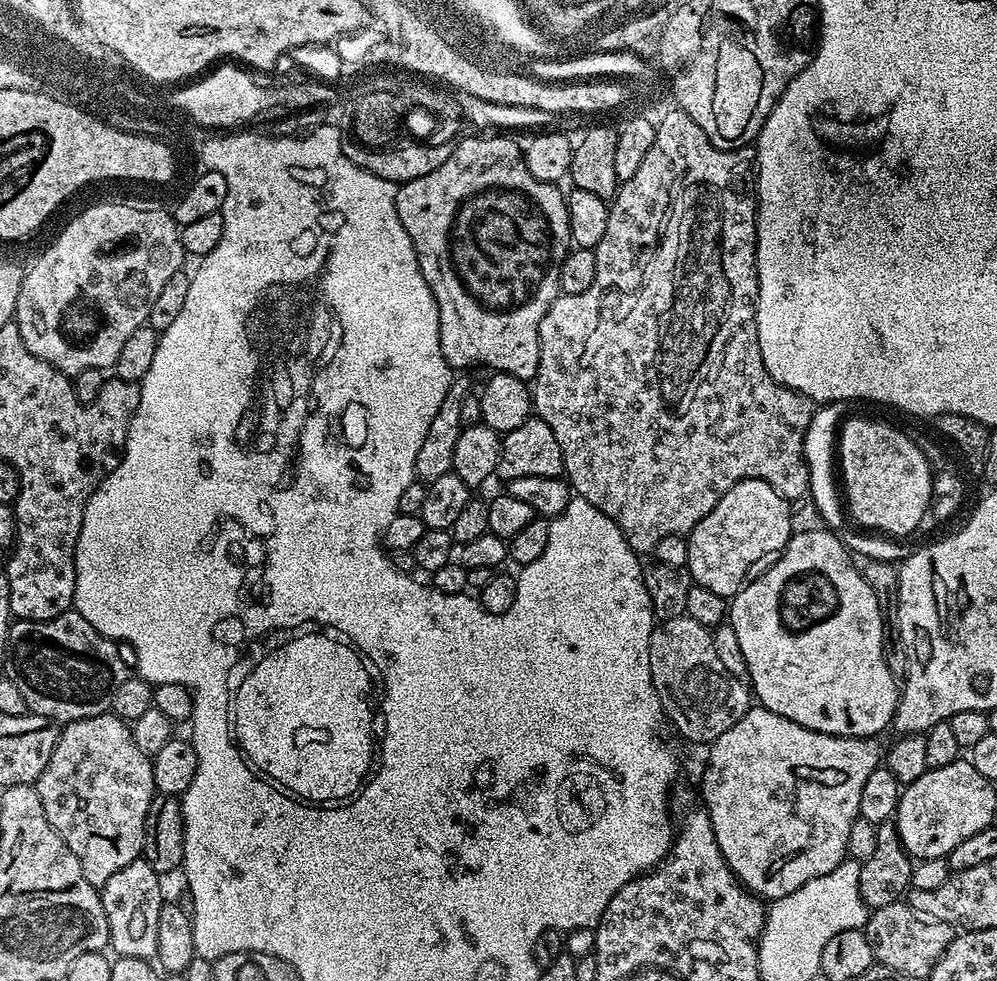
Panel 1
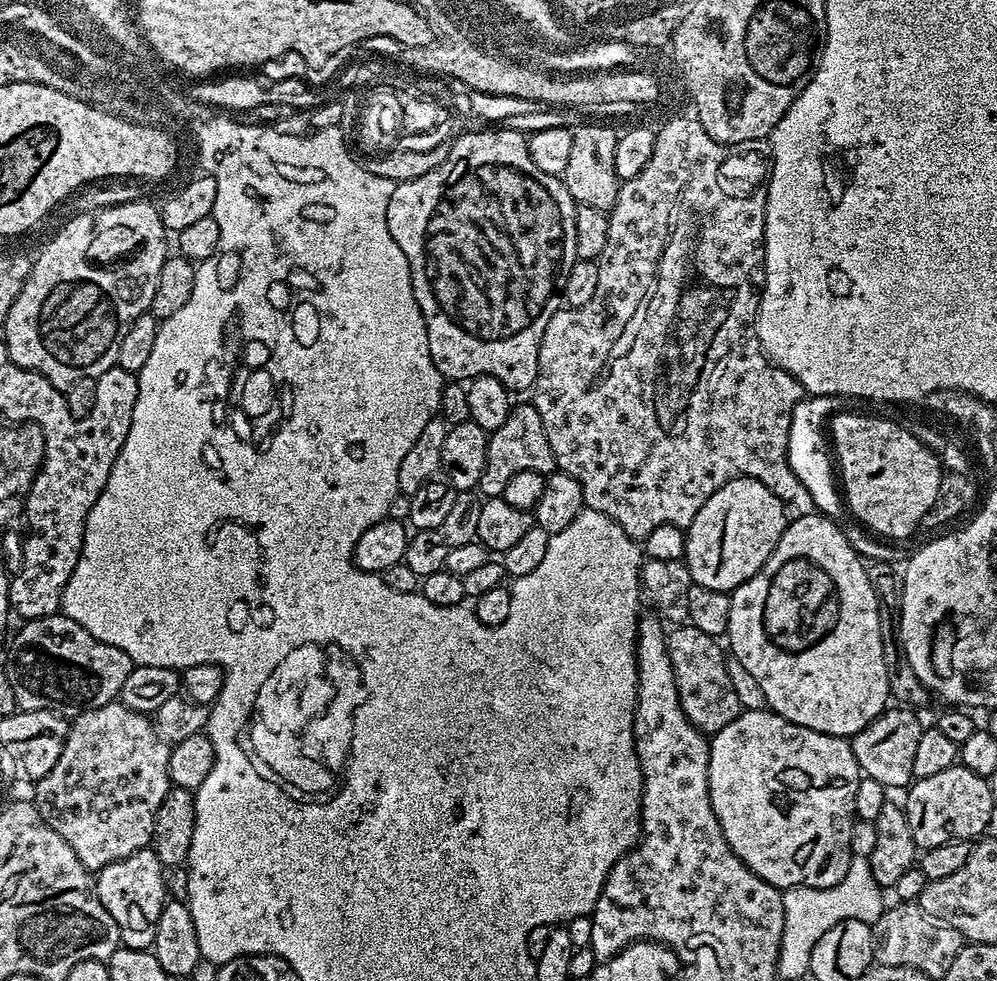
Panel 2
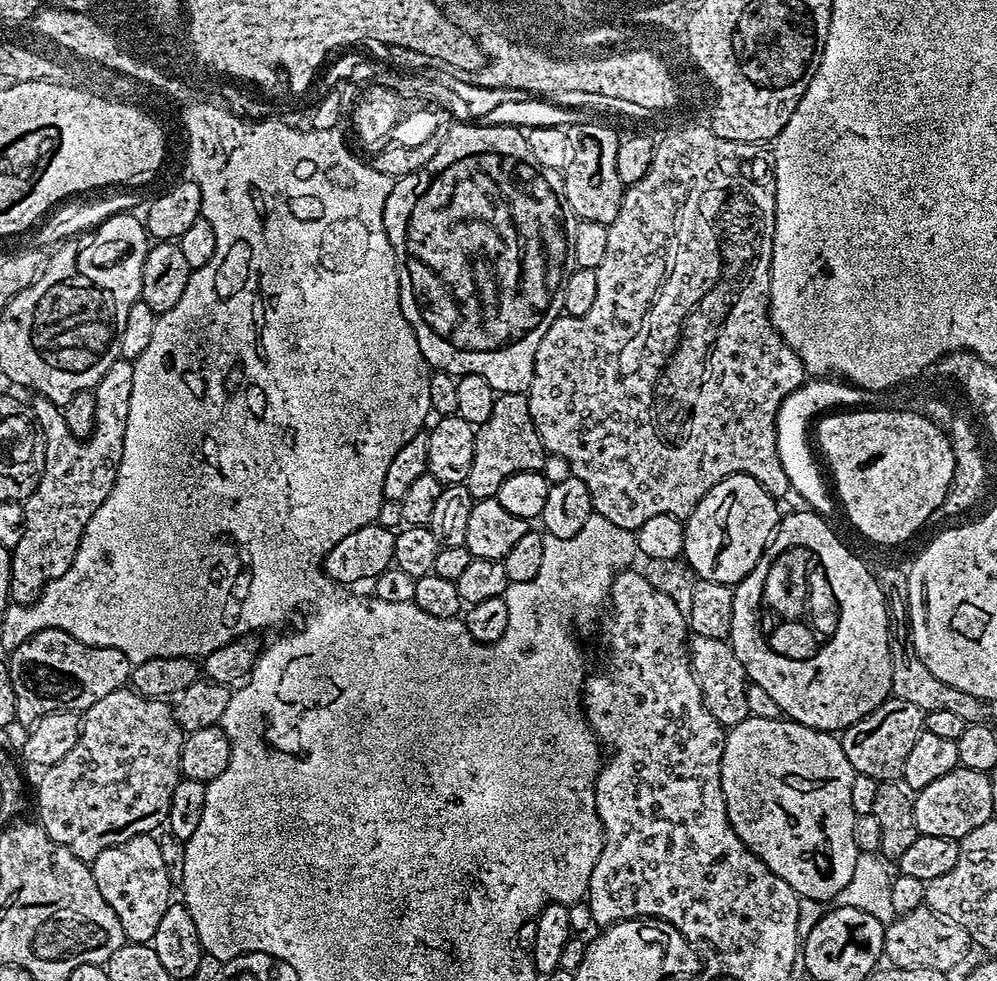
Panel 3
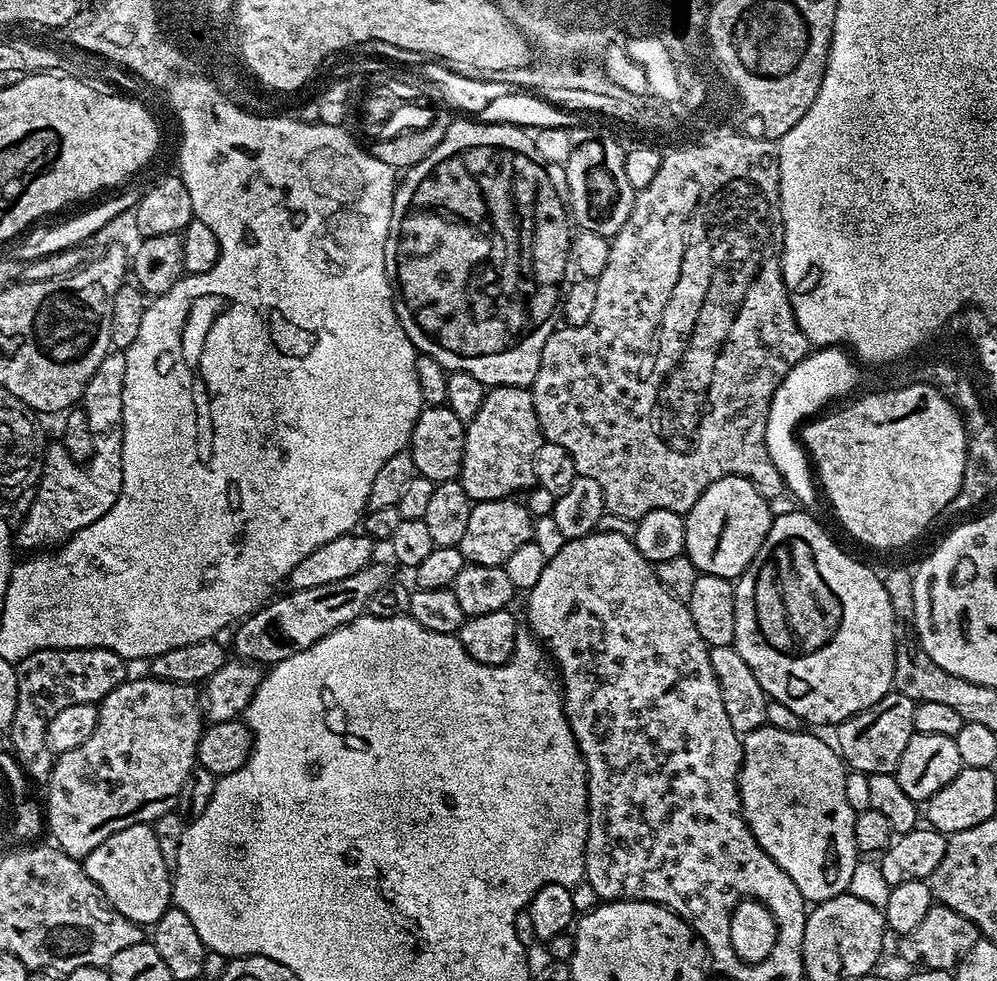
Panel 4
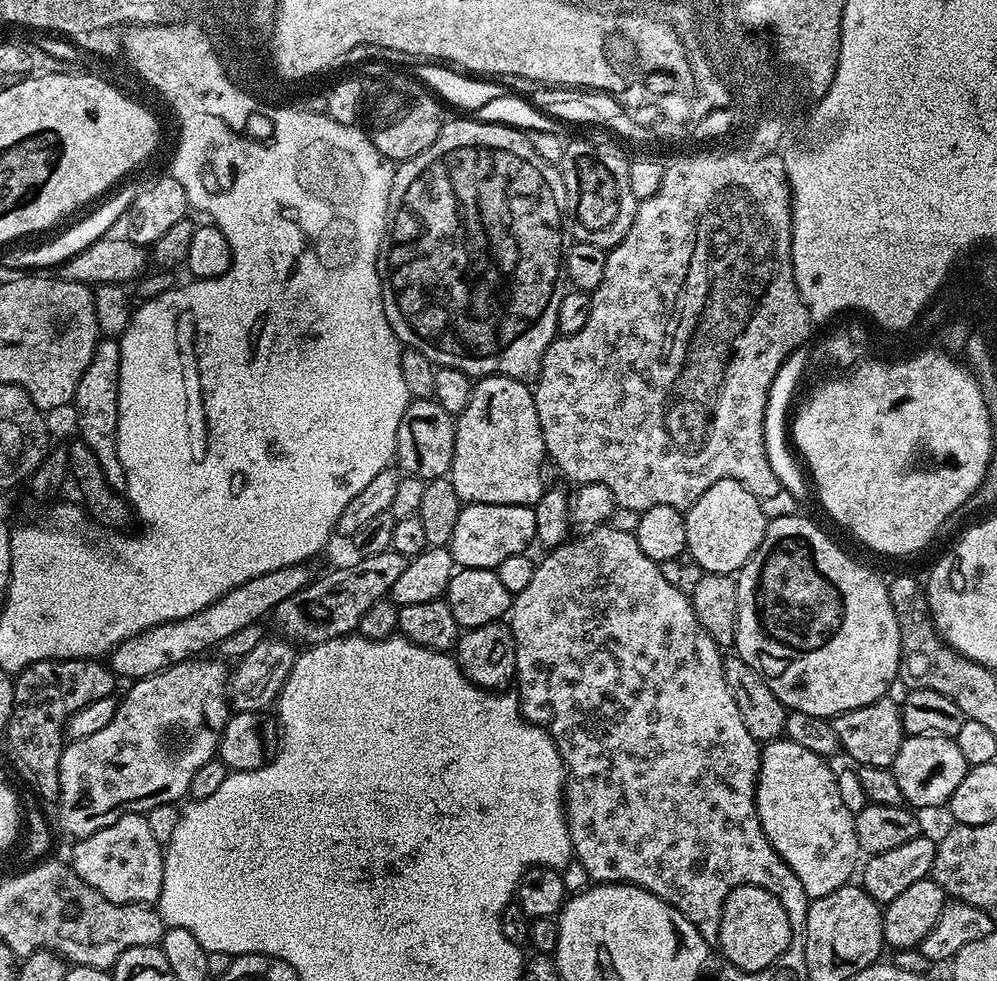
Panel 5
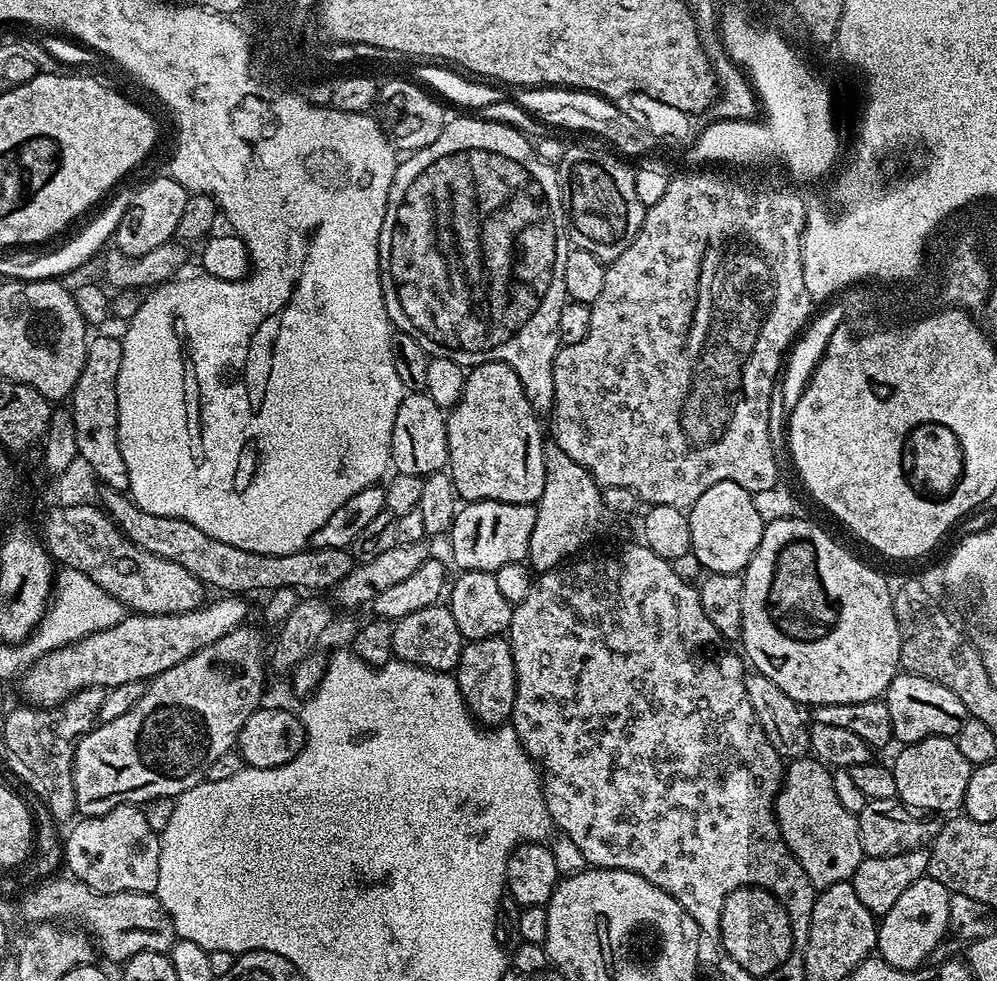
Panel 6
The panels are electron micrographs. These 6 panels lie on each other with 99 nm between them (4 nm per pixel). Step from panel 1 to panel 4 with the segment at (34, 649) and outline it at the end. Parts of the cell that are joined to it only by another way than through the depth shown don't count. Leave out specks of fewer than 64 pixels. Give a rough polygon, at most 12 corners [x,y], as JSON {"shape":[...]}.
{"shape":[[47,648],[18,671],[6,736],[29,781],[54,763],[48,727],[99,705],[129,665],[105,648]]}

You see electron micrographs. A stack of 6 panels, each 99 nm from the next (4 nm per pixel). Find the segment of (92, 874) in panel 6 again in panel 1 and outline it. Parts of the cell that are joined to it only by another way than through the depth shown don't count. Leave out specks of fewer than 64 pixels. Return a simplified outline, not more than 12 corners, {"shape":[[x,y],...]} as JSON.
{"shape":[[143,858],[99,889],[110,948],[151,961],[161,877]]}

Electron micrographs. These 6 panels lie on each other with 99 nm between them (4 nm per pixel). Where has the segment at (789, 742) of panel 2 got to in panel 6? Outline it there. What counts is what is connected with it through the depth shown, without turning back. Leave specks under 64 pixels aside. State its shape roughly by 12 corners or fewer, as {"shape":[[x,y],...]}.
{"shape":[[815,758],[787,765],[774,811],[817,889],[851,881],[859,819]]}

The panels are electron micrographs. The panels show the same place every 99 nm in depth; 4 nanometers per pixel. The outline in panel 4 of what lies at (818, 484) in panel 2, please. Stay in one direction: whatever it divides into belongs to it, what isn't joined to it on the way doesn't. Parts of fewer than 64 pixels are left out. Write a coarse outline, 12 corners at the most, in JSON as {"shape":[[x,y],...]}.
{"shape":[[843,347],[813,349],[779,383],[766,444],[787,491],[820,499],[799,426],[862,380]]}

